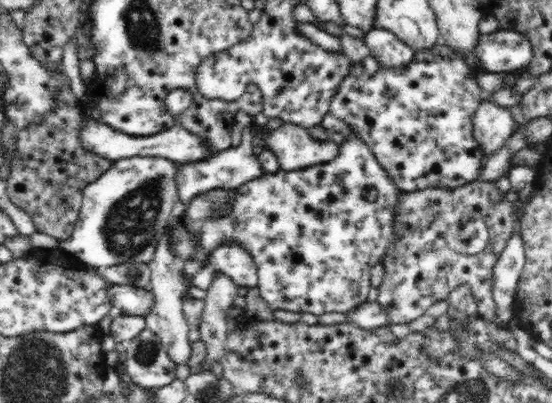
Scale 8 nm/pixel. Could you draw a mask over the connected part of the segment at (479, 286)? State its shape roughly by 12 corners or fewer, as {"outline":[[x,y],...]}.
{"outline":[[495,182],[400,194],[376,302],[410,324],[467,284],[498,319]]}

